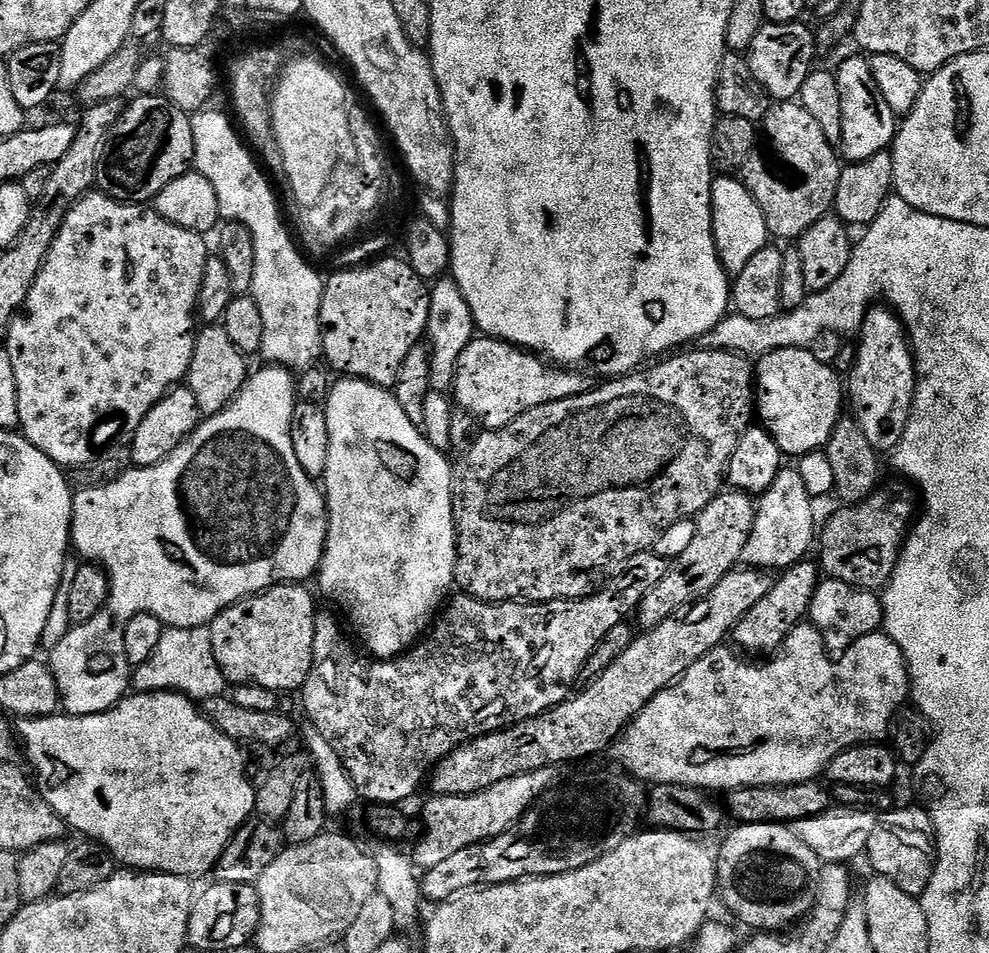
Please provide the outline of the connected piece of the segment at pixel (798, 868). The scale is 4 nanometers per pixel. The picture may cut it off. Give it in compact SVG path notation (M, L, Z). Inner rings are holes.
M736 824L733 832L718 848L718 892L724 896L724 904L745 924L756 932L779 932L799 925L811 913L814 897L820 890L822 861L818 854L796 832L786 824Z

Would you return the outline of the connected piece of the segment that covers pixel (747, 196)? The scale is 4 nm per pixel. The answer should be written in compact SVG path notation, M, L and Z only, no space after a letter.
M720 174L712 181L712 237L724 271L729 274L746 270L750 258L754 258L758 250L769 247L770 233L762 206L758 206L743 179L735 175Z

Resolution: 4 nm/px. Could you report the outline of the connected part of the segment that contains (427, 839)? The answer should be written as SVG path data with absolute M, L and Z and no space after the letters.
M543 768L506 778L506 782L498 782L498 786L490 786L478 794L432 796L424 808L424 833L416 844L417 866L420 870L433 868L438 862L458 854L458 850L466 850L466 846L481 844L483 840L507 832L557 783L556 774L556 768Z

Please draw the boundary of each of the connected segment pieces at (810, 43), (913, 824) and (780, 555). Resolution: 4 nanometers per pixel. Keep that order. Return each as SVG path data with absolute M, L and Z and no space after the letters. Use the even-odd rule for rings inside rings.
M795 20L785 24L765 23L764 28L758 30L758 38L750 42L746 55L754 78L758 78L773 101L792 102L799 97L807 76L814 71L816 52L817 33L808 29L804 22Z
M917 806L898 808L881 815L877 830L870 836L866 860L869 860L875 875L893 880L906 894L923 897L926 886L936 869L938 841L932 816L927 809Z
M781 467L778 478L759 497L756 509L756 521L754 530L746 542L742 560L745 565L761 570L783 570L792 568L809 555L808 551L813 551L818 540L818 524L816 528L816 512L812 509L814 498L807 492L806 483L802 480L802 474L795 467Z

